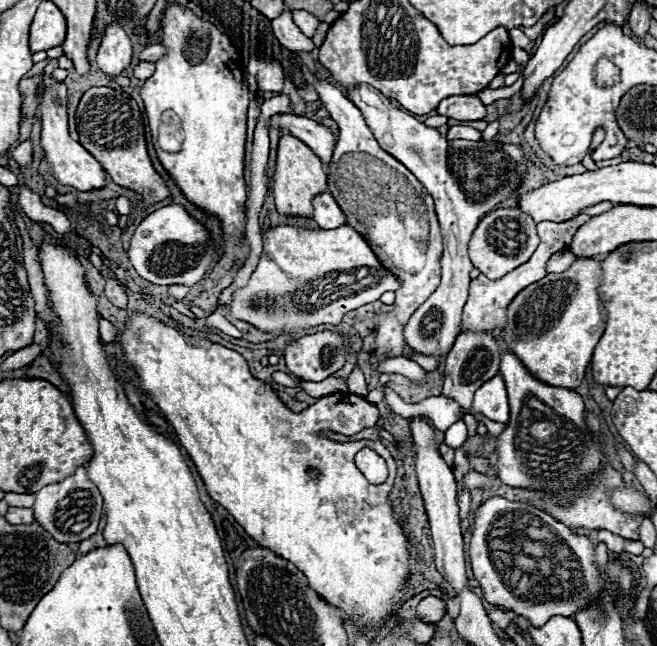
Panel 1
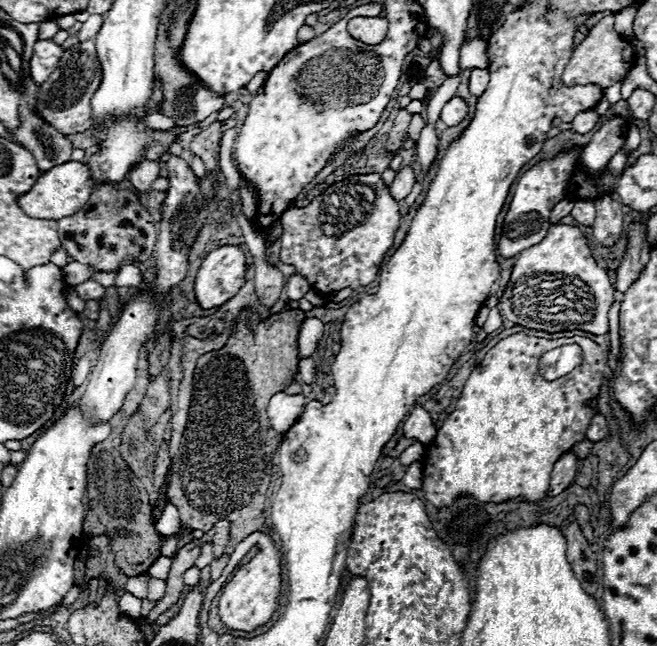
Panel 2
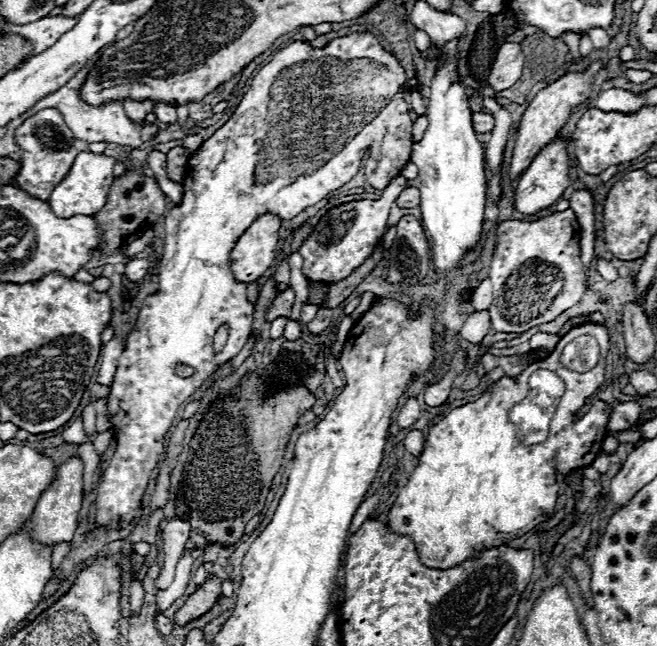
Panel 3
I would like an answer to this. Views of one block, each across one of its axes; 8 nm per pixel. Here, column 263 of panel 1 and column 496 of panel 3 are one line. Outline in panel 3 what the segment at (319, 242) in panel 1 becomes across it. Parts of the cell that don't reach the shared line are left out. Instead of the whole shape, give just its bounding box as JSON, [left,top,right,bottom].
[488,212,586,332]

